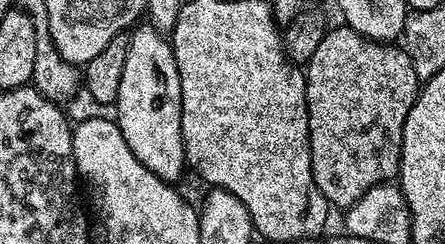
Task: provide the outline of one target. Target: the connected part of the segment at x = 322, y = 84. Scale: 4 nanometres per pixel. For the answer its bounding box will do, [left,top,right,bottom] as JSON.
[304,24,422,208]

